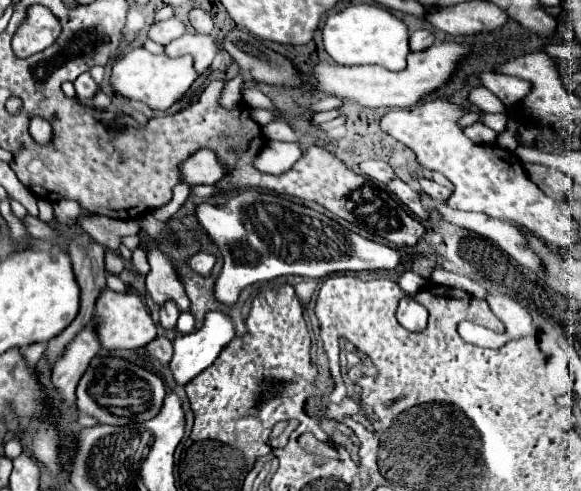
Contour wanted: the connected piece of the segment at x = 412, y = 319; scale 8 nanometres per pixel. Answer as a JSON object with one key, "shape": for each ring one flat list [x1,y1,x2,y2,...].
{"shape":[[405,297,397,307,397,321,409,331,423,331,427,327,427,311,417,301]]}

